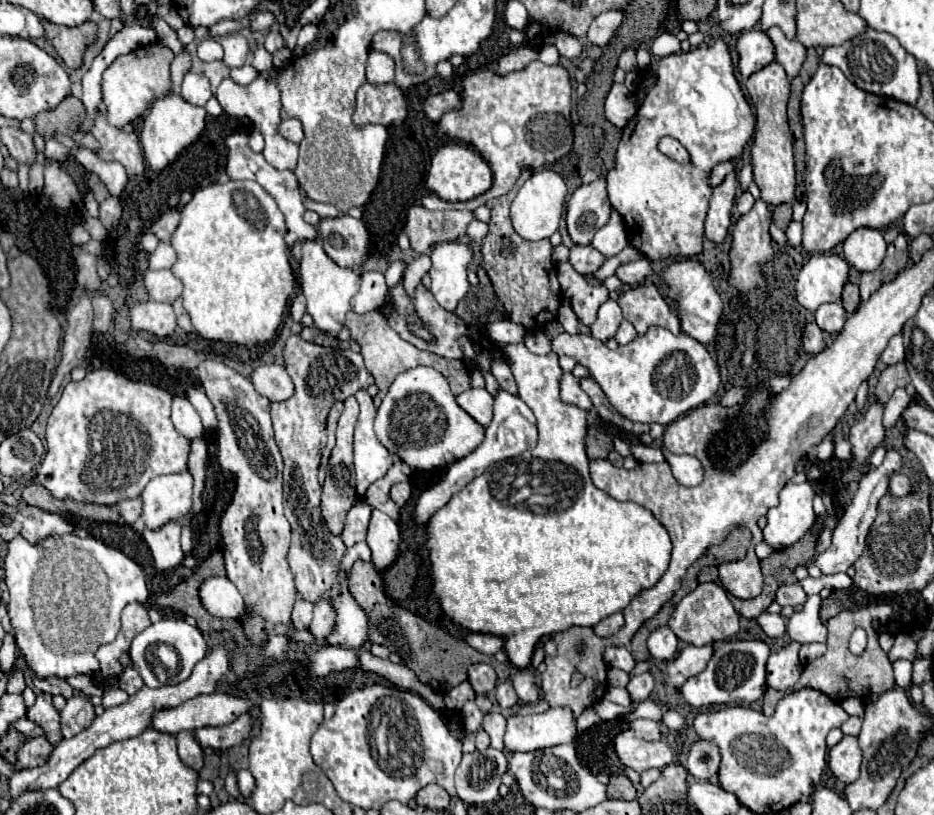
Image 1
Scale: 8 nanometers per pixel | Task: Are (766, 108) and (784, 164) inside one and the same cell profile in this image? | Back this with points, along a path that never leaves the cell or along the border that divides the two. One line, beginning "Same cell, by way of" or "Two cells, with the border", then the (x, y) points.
Same cell, by way of (783, 156)

